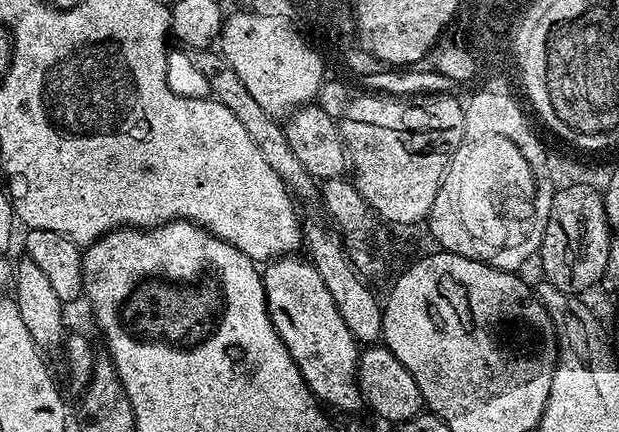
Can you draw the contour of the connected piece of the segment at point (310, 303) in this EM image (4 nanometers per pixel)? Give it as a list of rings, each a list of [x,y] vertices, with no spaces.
[[[298,255],[279,257],[261,270],[262,286],[266,289],[266,309],[270,313],[274,330],[280,335],[284,347],[288,347],[300,375],[306,380],[306,386],[323,406],[331,405],[342,413],[363,412],[364,402],[358,389],[359,342],[355,341],[352,331],[348,331],[344,319],[340,319],[340,311],[336,311],[336,303],[328,287],[324,287],[324,279],[320,279],[316,267],[309,260],[302,258],[301,261],[300,258]]]

